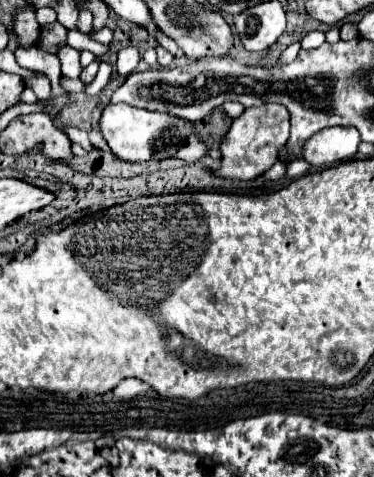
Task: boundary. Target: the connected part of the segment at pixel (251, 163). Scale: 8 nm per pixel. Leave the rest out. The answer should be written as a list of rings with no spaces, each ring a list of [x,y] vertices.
[[[266,103],[258,107],[248,107],[238,119],[234,119],[230,131],[222,139],[220,145],[222,167],[216,171],[216,175],[232,179],[254,179],[262,175],[278,161],[278,153],[286,145],[288,135],[290,135],[290,113],[286,113],[284,105]]]

